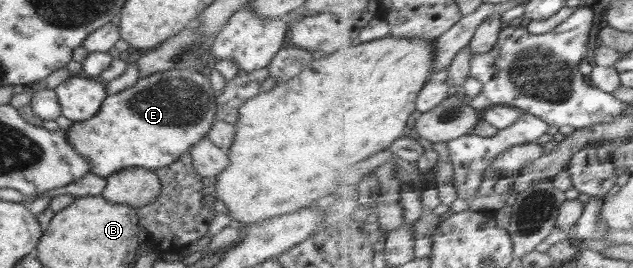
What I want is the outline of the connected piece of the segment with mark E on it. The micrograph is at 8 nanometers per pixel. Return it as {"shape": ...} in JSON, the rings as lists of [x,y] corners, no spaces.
{"shape":[[[173,69],[158,72],[152,76],[147,76],[146,78],[139,78],[134,86],[131,86],[126,90],[121,90],[116,94],[107,95],[107,97],[102,101],[98,112],[94,114],[92,118],[88,118],[86,121],[73,122],[73,125],[70,126],[68,131],[65,131],[66,139],[81,157],[84,157],[87,161],[90,161],[91,172],[97,174],[100,178],[108,178],[110,174],[117,173],[122,169],[128,169],[130,167],[142,167],[143,169],[155,171],[163,166],[172,164],[172,162],[176,162],[179,157],[189,152],[191,146],[194,146],[194,144],[196,144],[199,140],[206,137],[206,134],[210,131],[210,128],[215,121],[216,97],[217,96],[214,93],[214,89],[212,89],[210,80],[198,71]]]}

